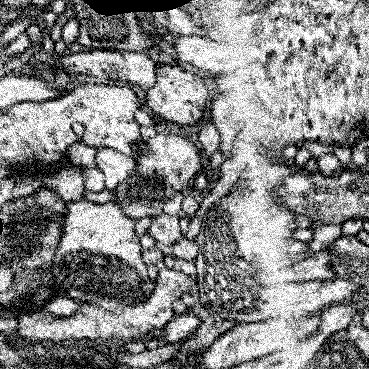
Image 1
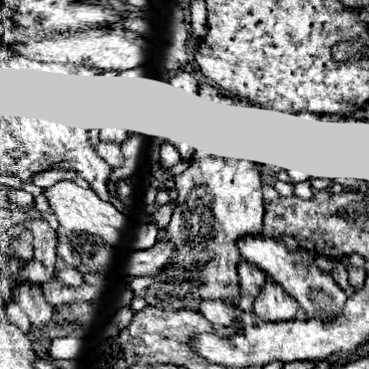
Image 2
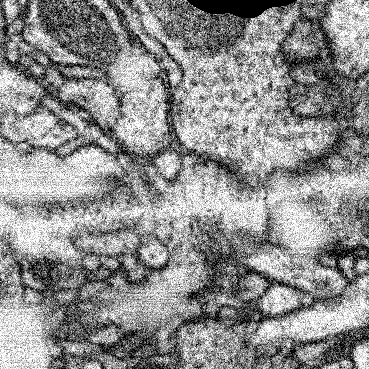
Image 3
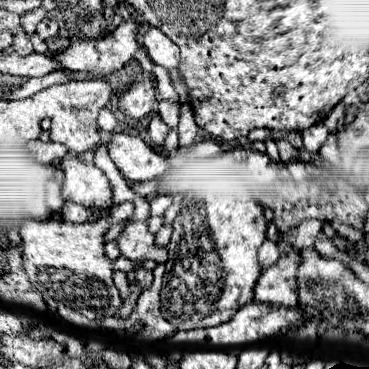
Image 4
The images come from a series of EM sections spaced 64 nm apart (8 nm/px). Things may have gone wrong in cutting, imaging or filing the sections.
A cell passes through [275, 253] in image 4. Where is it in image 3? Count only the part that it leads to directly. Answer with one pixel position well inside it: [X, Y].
[252, 288]

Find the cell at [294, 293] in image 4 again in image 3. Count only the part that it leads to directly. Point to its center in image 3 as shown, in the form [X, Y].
[279, 300]

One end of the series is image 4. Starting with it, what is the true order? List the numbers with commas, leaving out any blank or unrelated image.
4, 1, 2, 3

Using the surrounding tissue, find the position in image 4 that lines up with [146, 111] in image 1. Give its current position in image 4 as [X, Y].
[108, 114]

